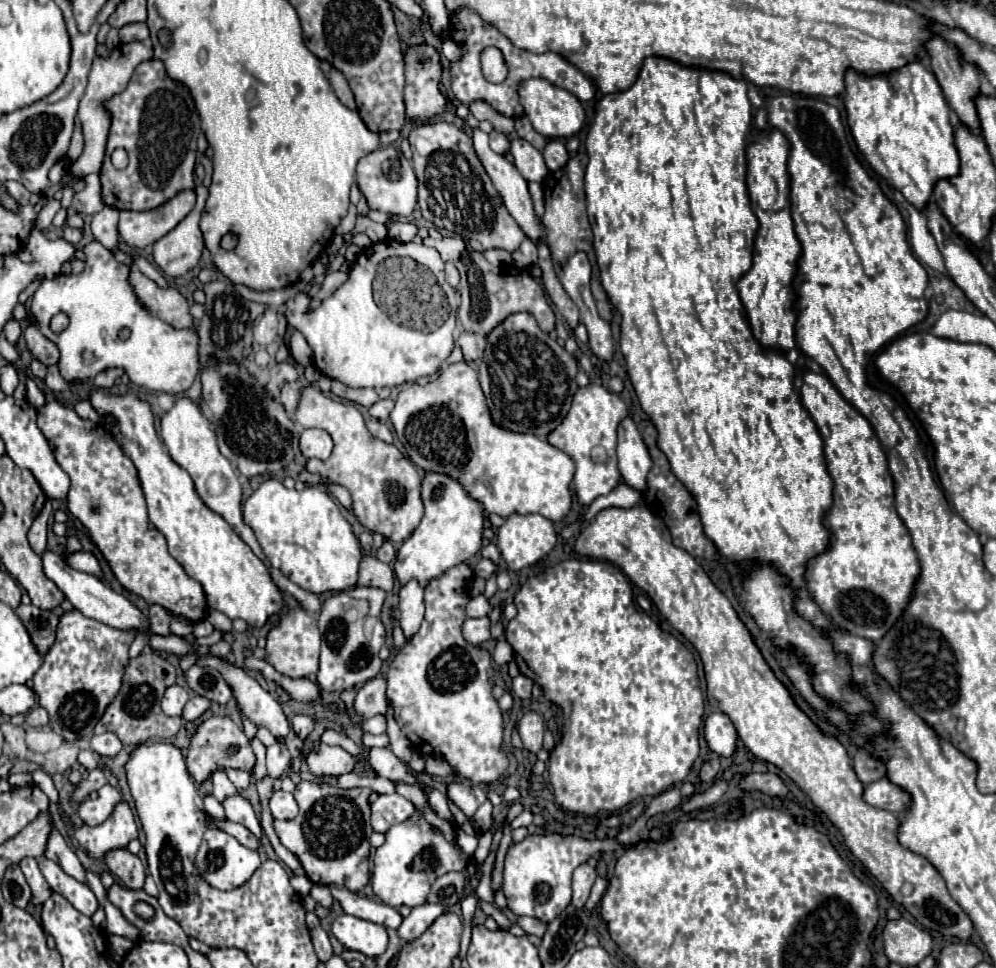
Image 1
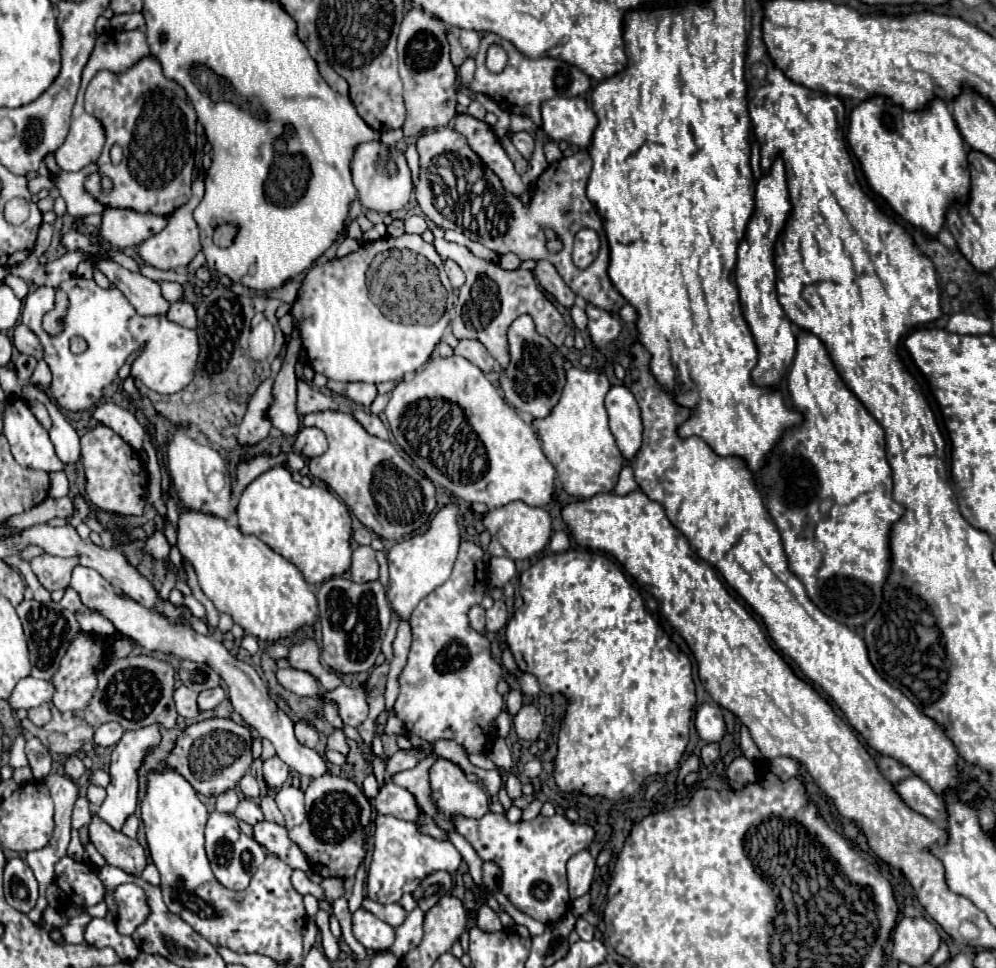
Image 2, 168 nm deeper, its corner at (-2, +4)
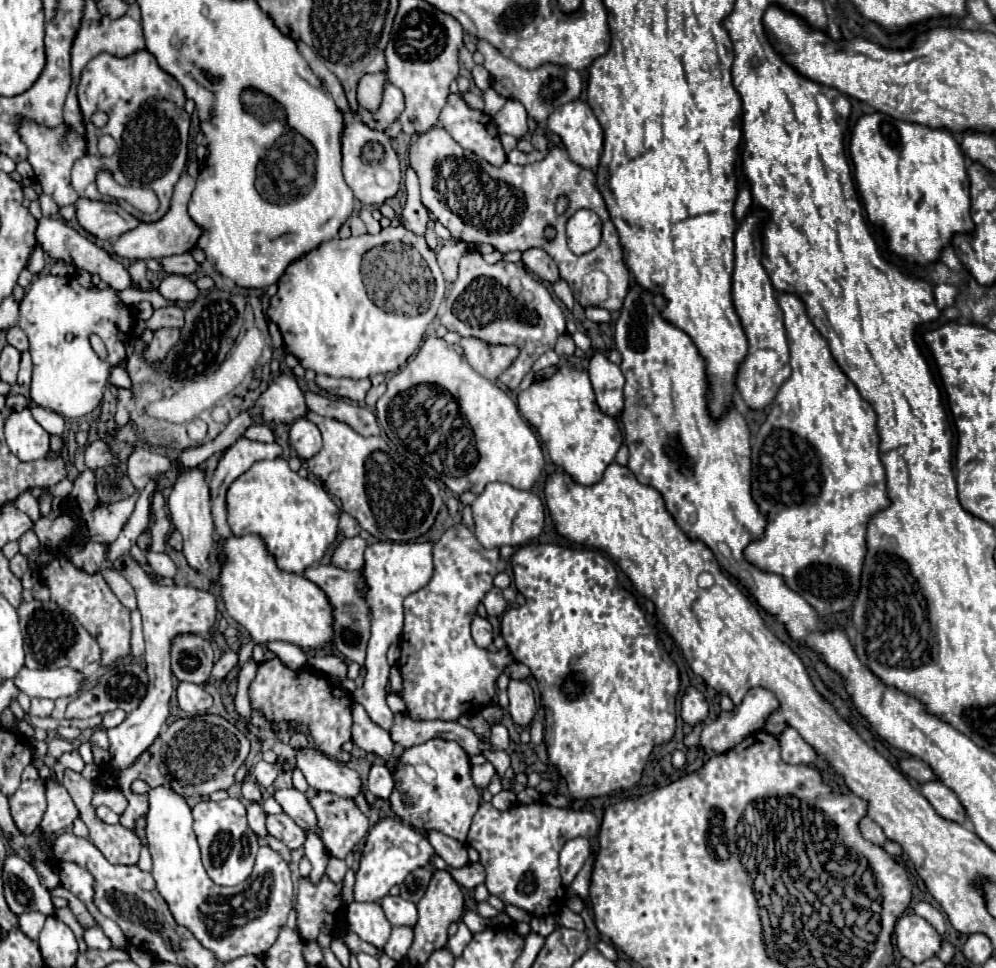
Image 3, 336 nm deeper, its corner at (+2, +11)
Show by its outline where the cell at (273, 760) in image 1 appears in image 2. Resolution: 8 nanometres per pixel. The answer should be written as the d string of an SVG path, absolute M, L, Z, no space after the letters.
M273 755L263 761L263 777L271 789L281 787L289 777L289 765L283 763L277 755Z

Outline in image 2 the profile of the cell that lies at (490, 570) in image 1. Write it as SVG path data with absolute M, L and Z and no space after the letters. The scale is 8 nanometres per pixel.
M491 557L487 570L489 585L501 589L515 575L515 563L509 557Z

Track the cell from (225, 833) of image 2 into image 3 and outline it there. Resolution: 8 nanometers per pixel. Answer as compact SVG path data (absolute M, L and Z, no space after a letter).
M227 798L221 802L203 800L191 808L193 832L197 836L203 866L209 878L219 886L237 886L245 882L253 870L255 854L259 850L257 834L247 824L245 804L237 798Z

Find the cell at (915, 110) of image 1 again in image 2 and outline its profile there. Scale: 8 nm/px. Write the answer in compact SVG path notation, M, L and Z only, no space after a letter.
M881 95L869 97L851 111L847 141L853 149L853 153L857 155L861 169L863 169L869 185L873 187L873 191L879 193L897 215L901 215L905 221L909 221L911 225L923 229L925 233L929 233L933 237L939 233L939 229L945 221L945 211L947 211L949 203L967 199L967 195L969 195L967 147L955 125L949 105L943 99L931 99L919 111L905 111L903 107L891 105Z

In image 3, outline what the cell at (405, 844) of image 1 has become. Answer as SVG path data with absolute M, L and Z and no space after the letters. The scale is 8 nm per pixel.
M397 818L379 820L369 830L365 846L361 850L361 864L355 874L353 888L355 902L379 902L395 884L401 884L409 872L425 866L431 860L431 854L435 854L435 850L421 832L409 828L407 824L401 824Z

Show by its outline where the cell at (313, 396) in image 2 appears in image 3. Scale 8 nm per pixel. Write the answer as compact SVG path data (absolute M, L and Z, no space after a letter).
M311 392L305 394L305 400L307 400L309 410L313 410L315 414L345 422L361 436L379 434L379 424L375 420L373 412L359 406L357 402L349 402L349 400L341 400L341 398L325 398L325 396L311 394Z

